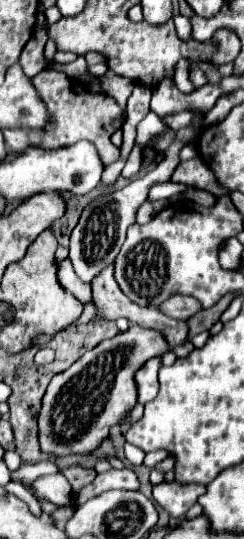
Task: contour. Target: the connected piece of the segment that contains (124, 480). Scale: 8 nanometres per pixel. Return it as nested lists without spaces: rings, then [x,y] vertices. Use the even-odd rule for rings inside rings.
[[[123,468],[123,470],[109,470],[109,472],[103,472],[103,474],[97,474],[97,478],[85,486],[81,492],[77,492],[73,496],[73,502],[79,506],[83,504],[85,500],[105,492],[105,490],[111,490],[111,488],[121,488],[121,490],[137,490],[139,488],[139,482],[137,482],[137,476],[133,470],[129,468]]]

